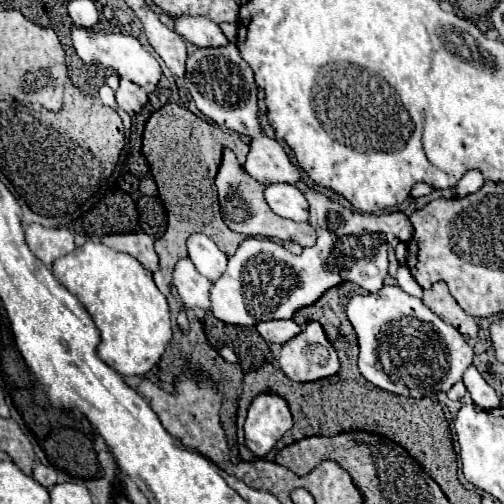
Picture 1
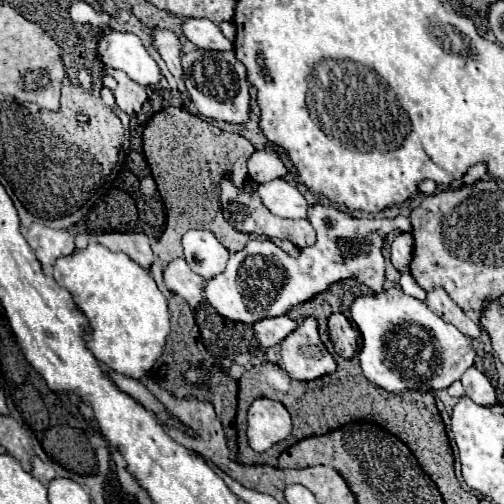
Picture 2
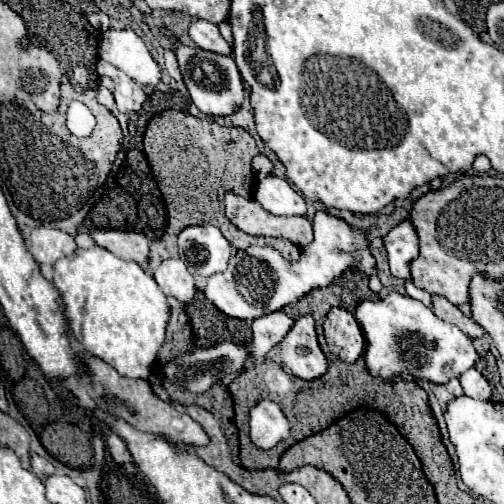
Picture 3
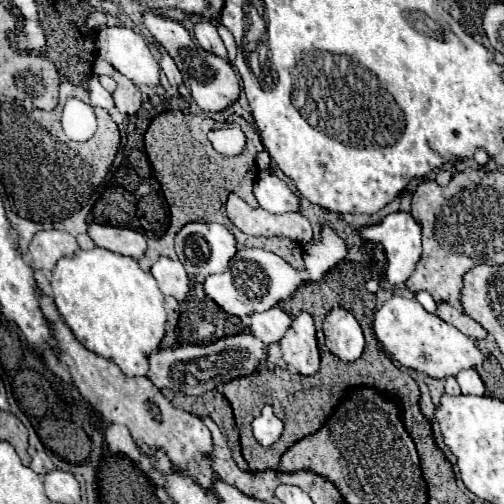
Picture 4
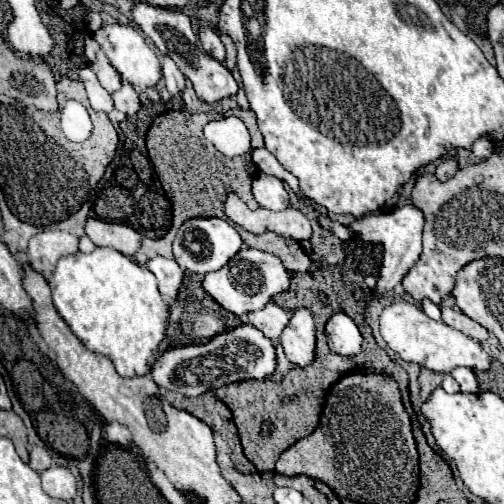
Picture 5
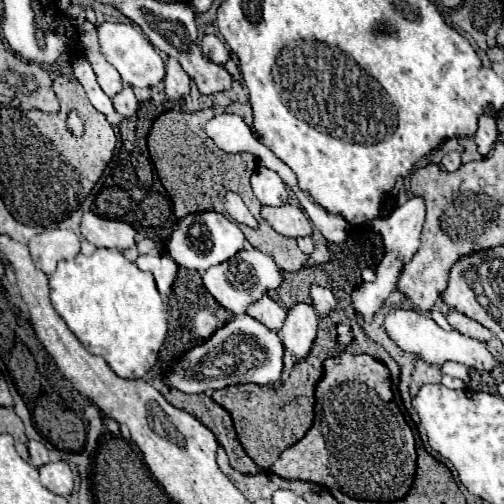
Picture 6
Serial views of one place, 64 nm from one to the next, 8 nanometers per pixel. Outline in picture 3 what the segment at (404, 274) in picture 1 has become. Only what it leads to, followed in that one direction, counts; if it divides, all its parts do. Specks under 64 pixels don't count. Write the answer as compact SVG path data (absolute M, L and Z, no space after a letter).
M406 280L406 282L404 282L404 288L406 288L406 294L408 294L410 298L420 300L420 302L424 302L426 306L430 306L430 294L428 294L426 290L422 290L422 288L416 288L416 286L412 284L412 280Z

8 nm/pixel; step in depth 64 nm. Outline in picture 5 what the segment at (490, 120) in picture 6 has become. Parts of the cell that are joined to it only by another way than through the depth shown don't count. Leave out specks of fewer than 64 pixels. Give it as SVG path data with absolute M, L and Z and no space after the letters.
M480 138L476 144L474 144L474 148L472 148L472 154L478 158L478 160L484 160L486 156L490 156L492 154L492 140L490 138Z

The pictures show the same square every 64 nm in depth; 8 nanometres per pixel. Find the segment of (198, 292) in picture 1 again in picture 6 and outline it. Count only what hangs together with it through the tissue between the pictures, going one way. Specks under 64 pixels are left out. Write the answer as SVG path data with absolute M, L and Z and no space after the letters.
M138 256L136 266L140 270L148 270L154 274L156 284L158 284L158 292L162 294L164 300L168 300L168 296L172 294L174 280L176 280L178 264L168 256Z

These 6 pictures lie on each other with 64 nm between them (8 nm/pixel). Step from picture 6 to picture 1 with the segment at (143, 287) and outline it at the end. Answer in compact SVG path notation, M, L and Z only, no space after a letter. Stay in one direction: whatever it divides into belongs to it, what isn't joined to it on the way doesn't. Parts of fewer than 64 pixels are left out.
M98 239L54 260L54 276L74 294L102 334L98 356L122 376L142 376L162 358L172 338L166 296L156 288L152 272L136 258L104 246Z

